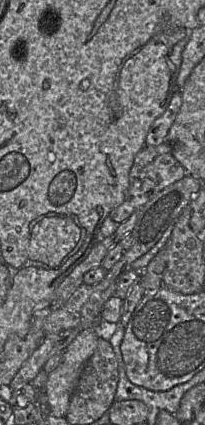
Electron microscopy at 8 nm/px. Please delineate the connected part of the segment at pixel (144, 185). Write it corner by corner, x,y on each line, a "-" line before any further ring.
164,142
158,146
144,146
134,158
129,172
129,186
125,200
108,214
114,222
120,224
132,213
144,206
153,196
186,176
183,166
172,153
172,146

